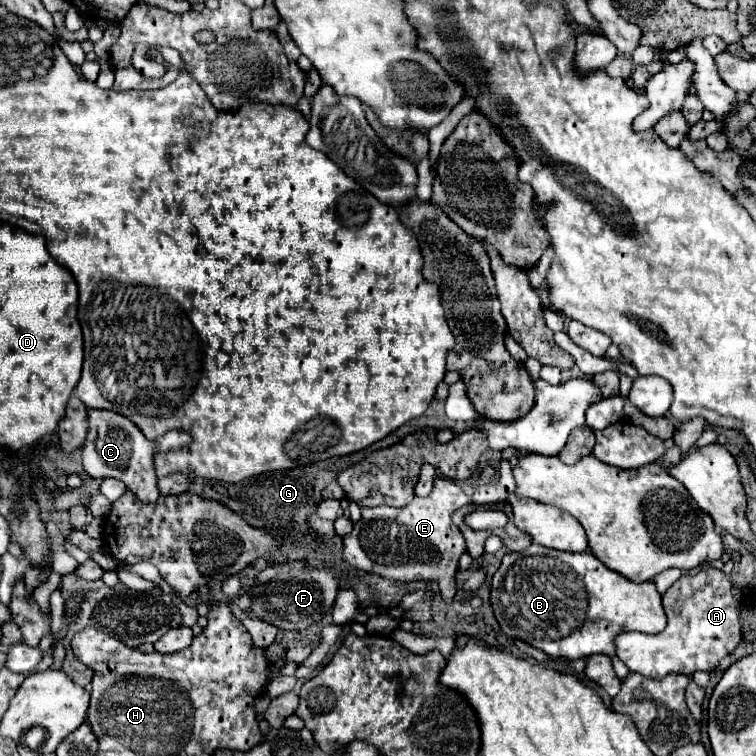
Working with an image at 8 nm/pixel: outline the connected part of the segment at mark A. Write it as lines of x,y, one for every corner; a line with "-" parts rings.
710,568
708,572
700,570
696,576
684,574
674,582
674,586
670,586
662,600
668,602
668,626
660,634
648,636
628,632
616,638
616,656
630,672
638,672
654,680
660,680
670,672
686,676
692,676
698,668
708,672
740,644
740,610
734,586
722,570

